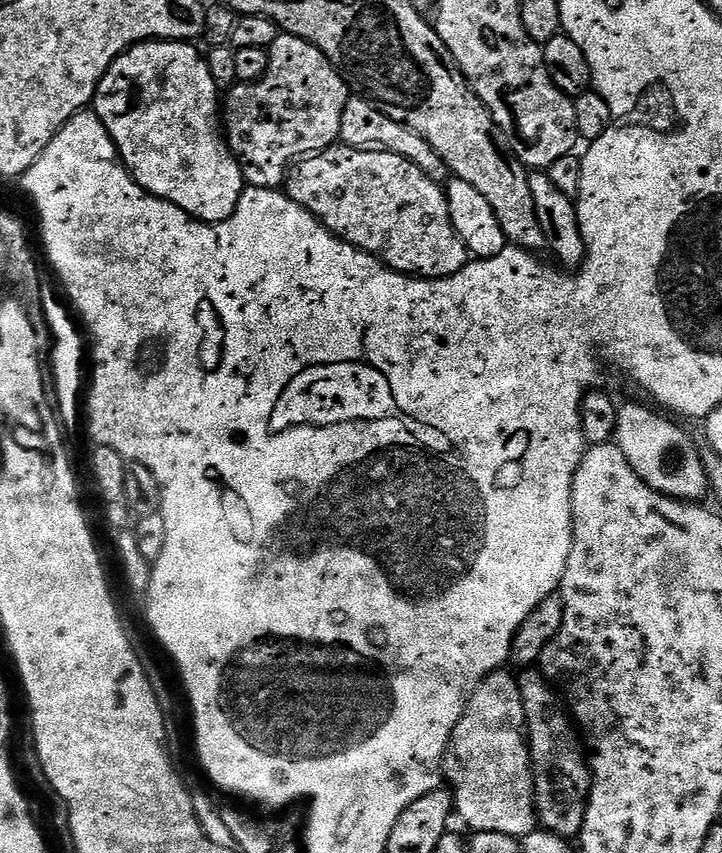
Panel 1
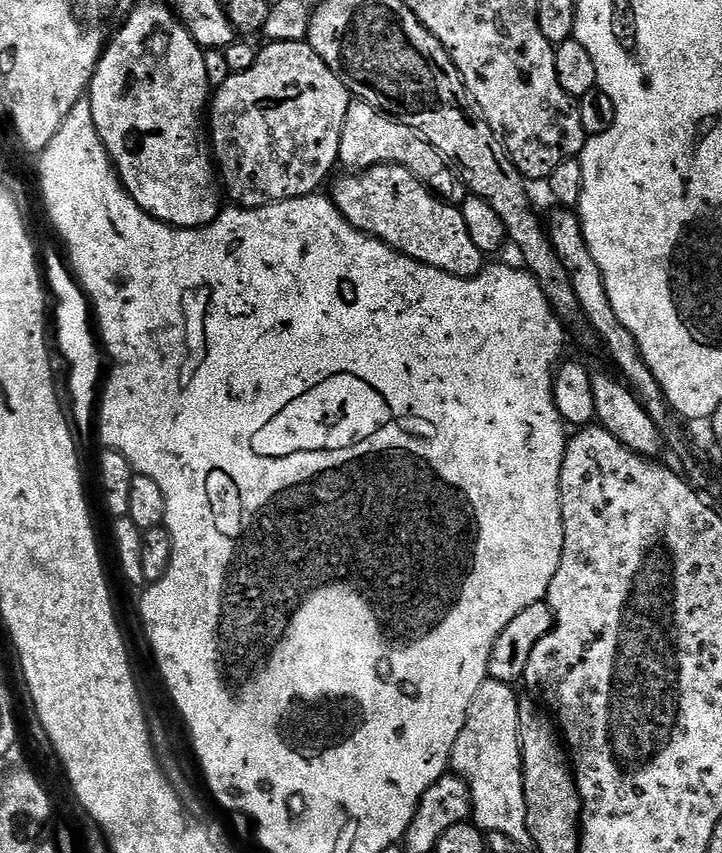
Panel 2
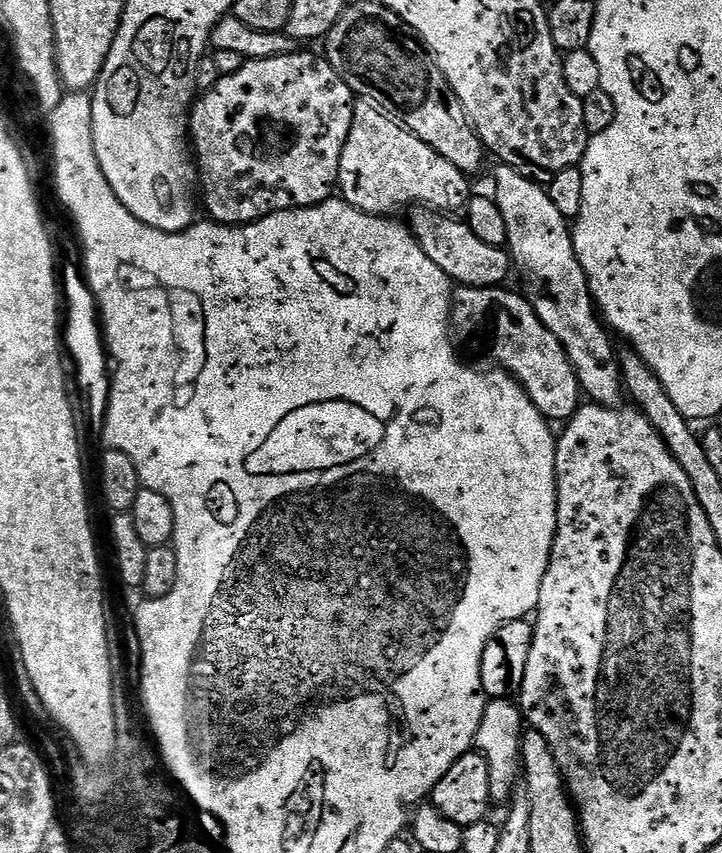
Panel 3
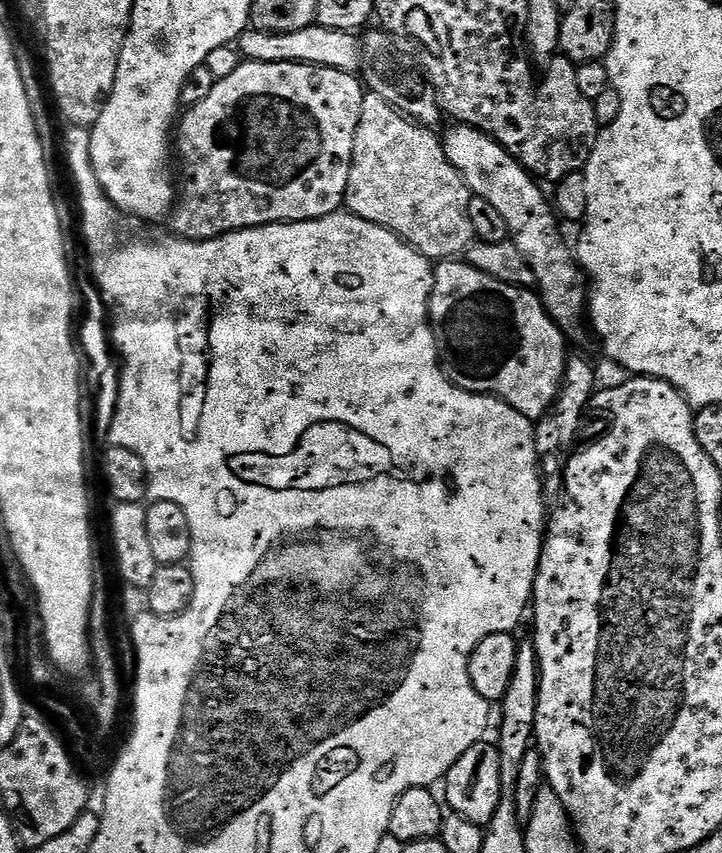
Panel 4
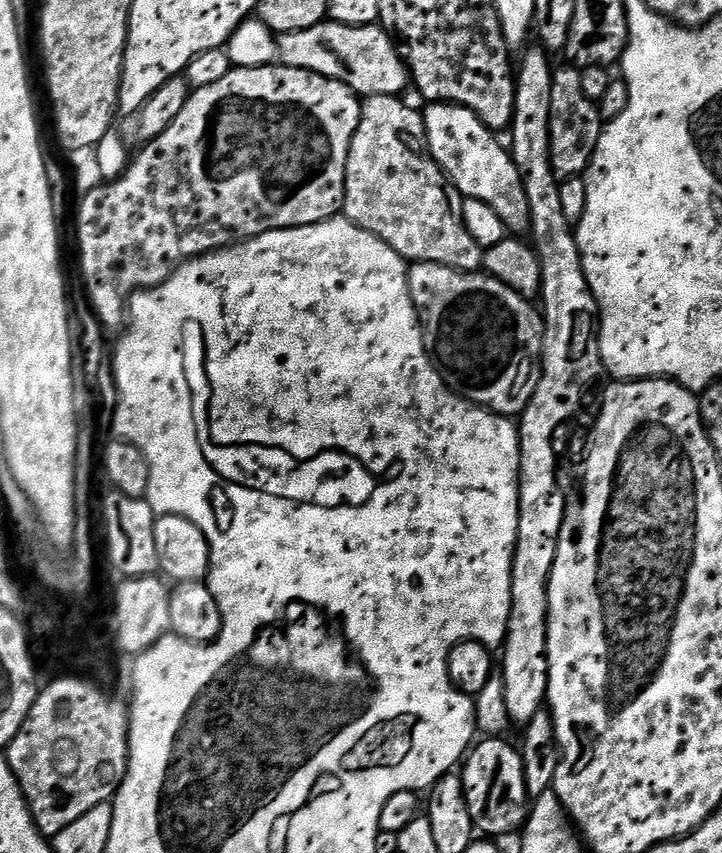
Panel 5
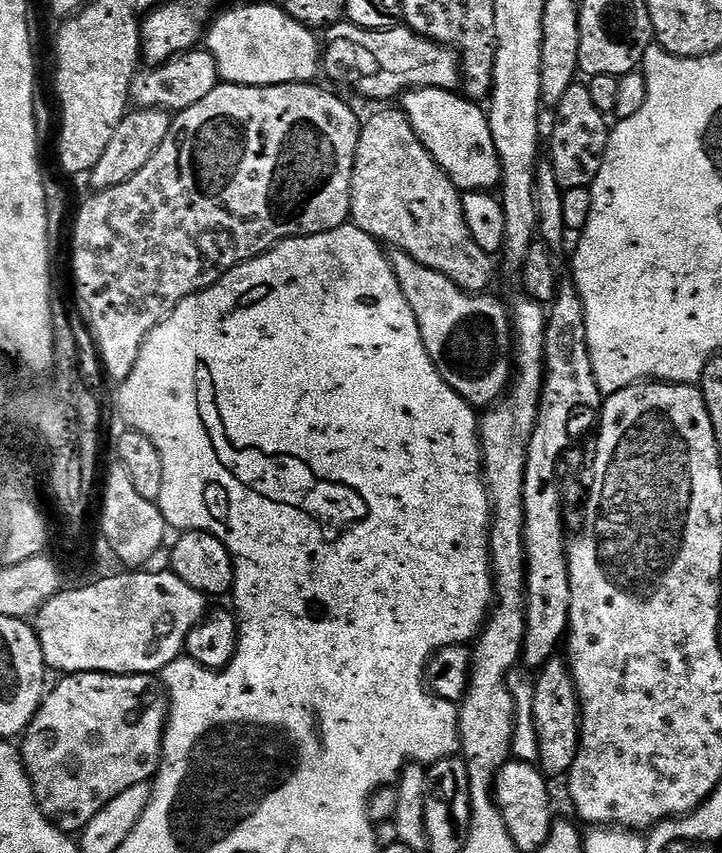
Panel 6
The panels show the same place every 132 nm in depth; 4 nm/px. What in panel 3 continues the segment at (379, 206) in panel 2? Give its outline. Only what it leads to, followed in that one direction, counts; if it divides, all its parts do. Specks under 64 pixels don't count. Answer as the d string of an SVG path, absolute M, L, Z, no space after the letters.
M432 214L429 220L411 221L412 235L420 241L426 258L448 276L449 281L465 288L494 288L505 283L508 271L513 271L512 257L507 247L490 246L470 230L460 218L449 218L444 214Z

